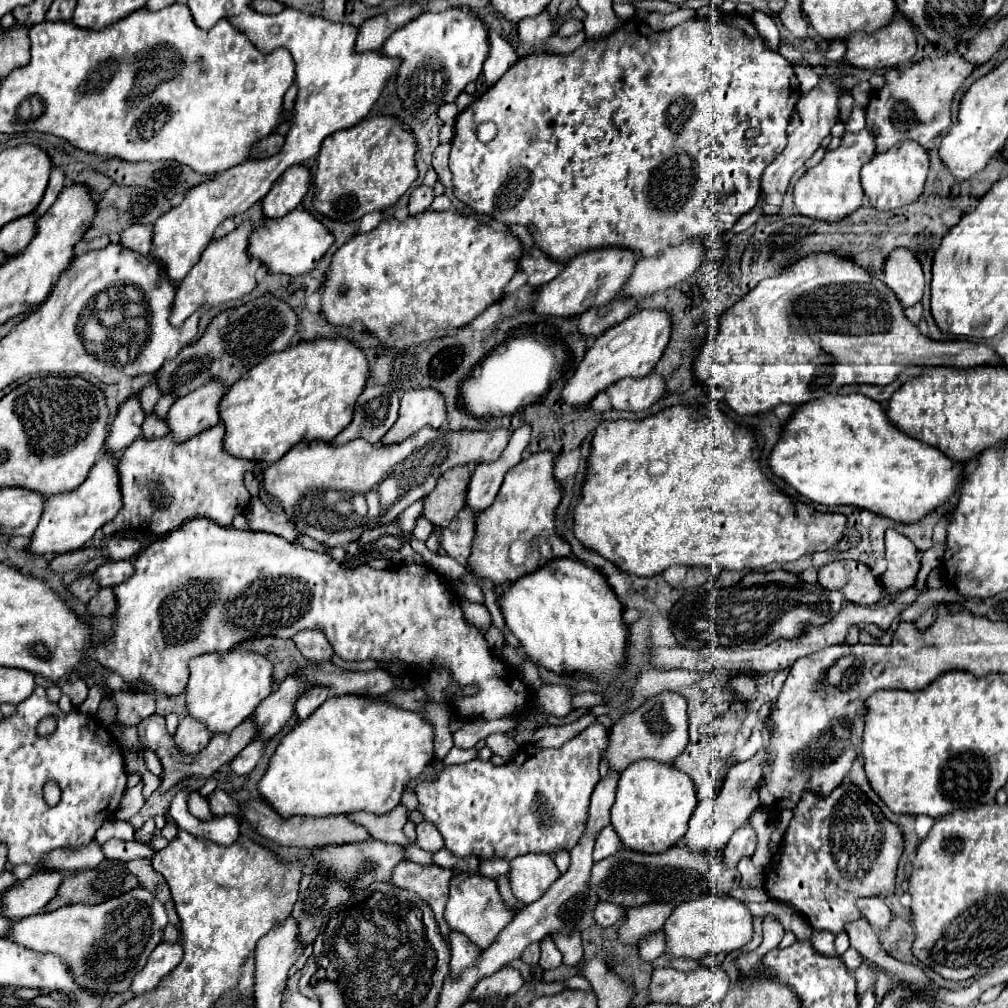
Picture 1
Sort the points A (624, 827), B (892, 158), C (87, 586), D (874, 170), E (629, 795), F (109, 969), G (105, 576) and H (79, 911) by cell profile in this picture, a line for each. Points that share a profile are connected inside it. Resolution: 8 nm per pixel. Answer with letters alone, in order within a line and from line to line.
A E
B D
C
F H
G

